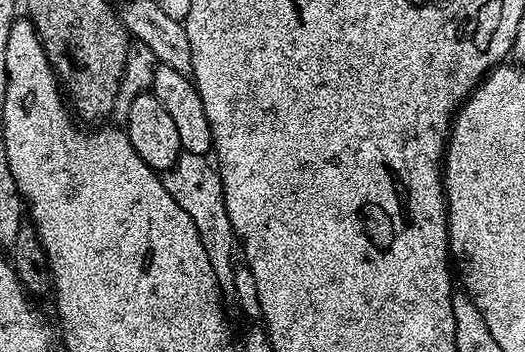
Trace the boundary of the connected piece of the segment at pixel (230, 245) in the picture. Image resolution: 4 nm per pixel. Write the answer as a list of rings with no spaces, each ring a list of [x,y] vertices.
[[[202,154],[179,155],[174,166],[162,175],[165,188],[185,212],[189,212],[189,220],[197,224],[197,232],[201,236],[201,244],[205,244],[205,253],[209,256],[209,264],[213,264],[213,276],[217,276],[219,295],[223,298],[224,307],[236,305],[233,276],[237,265],[237,239],[235,229],[229,220],[229,212],[225,208],[225,196],[218,169],[210,157]]]

